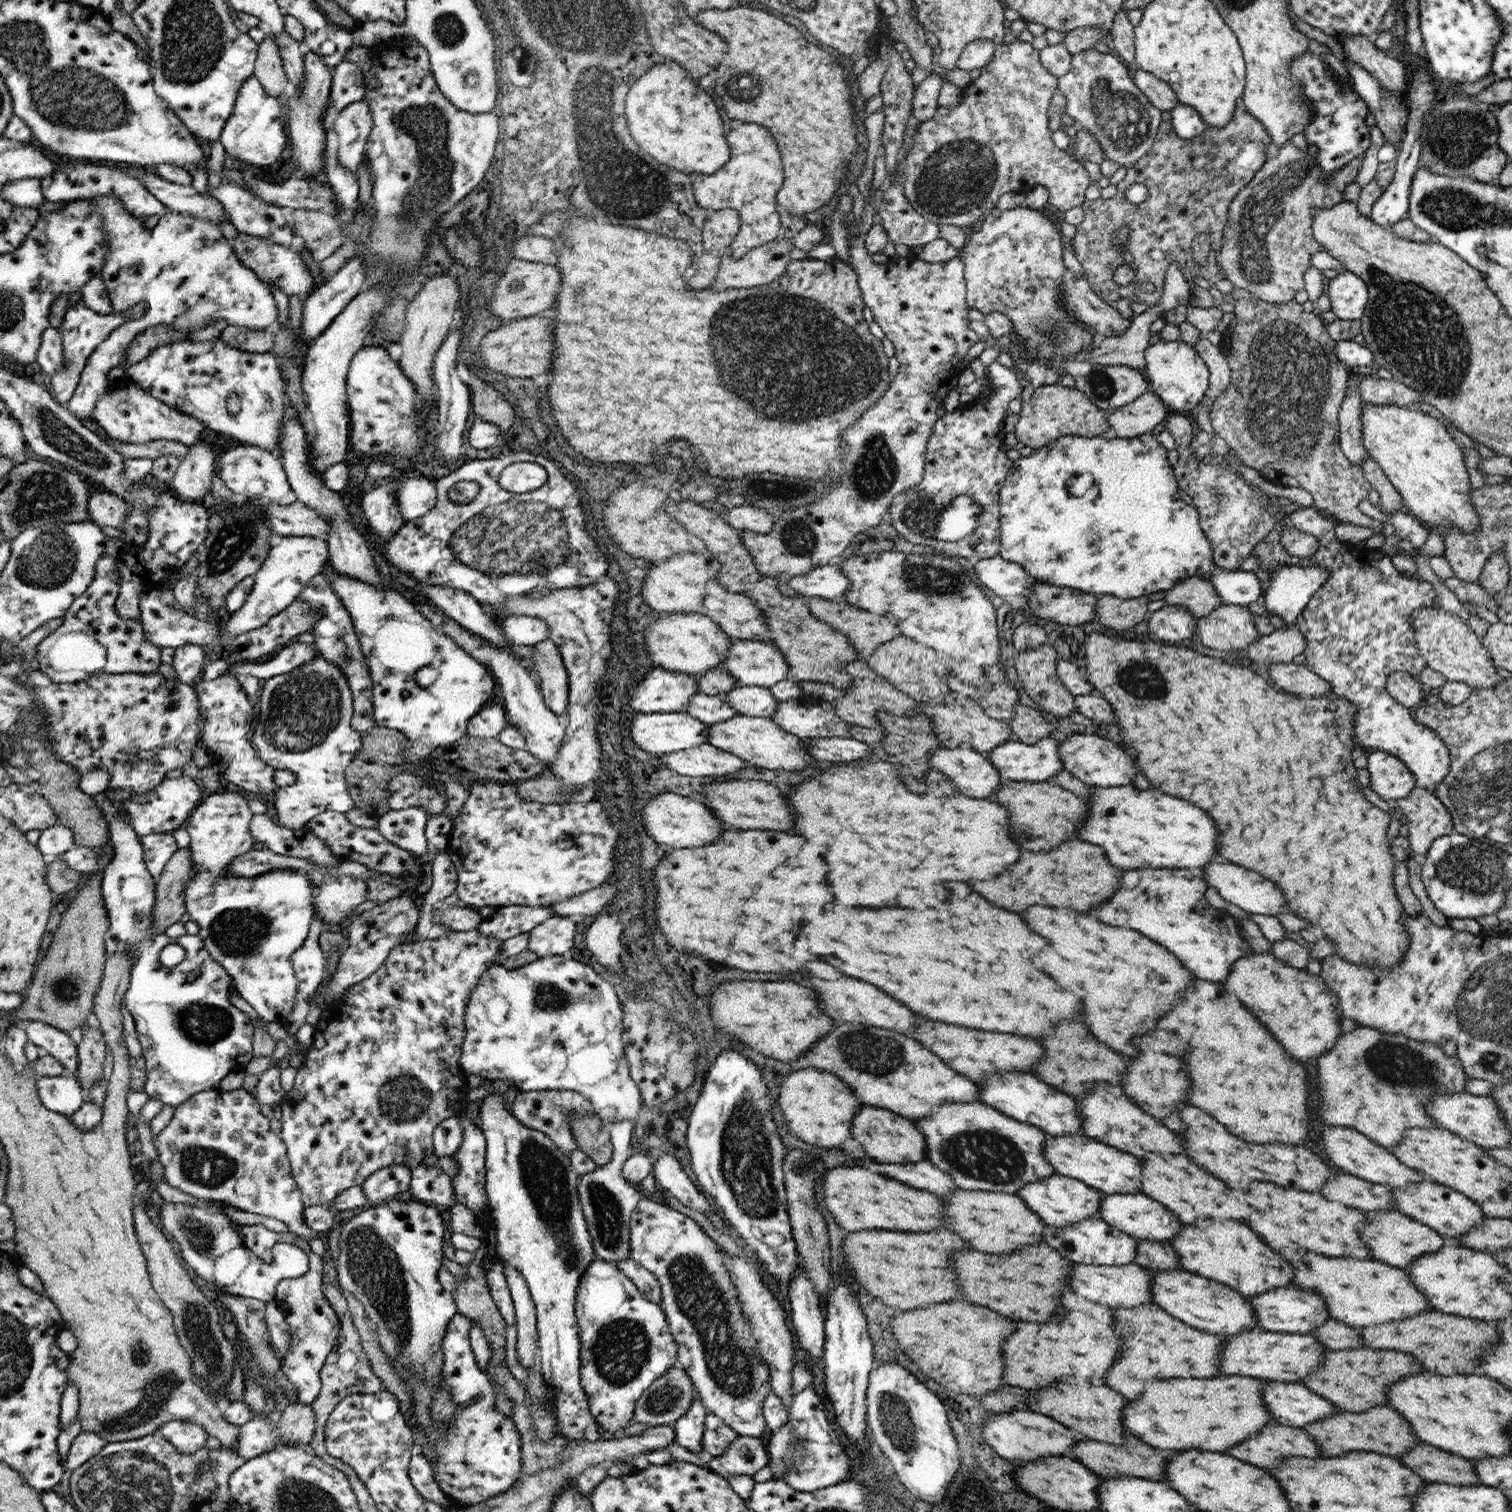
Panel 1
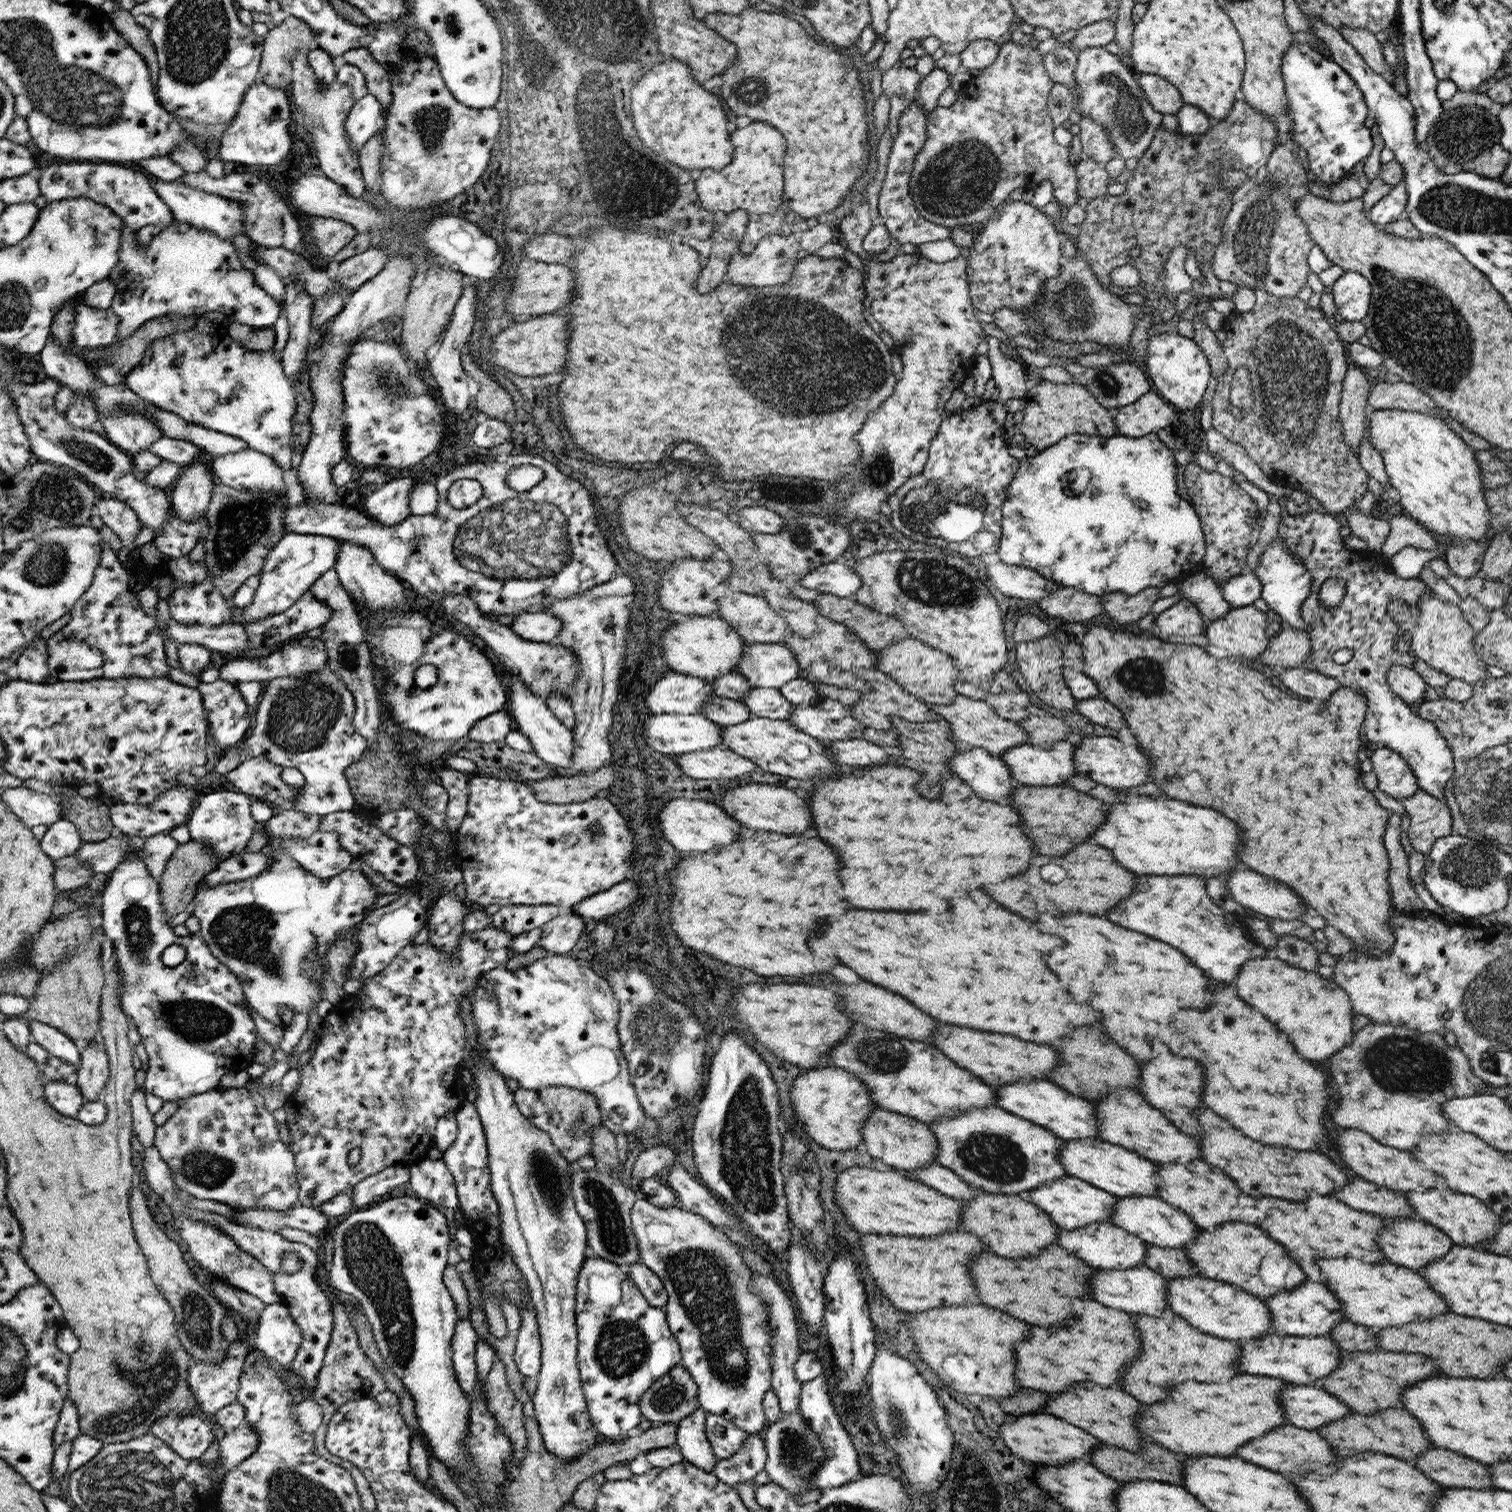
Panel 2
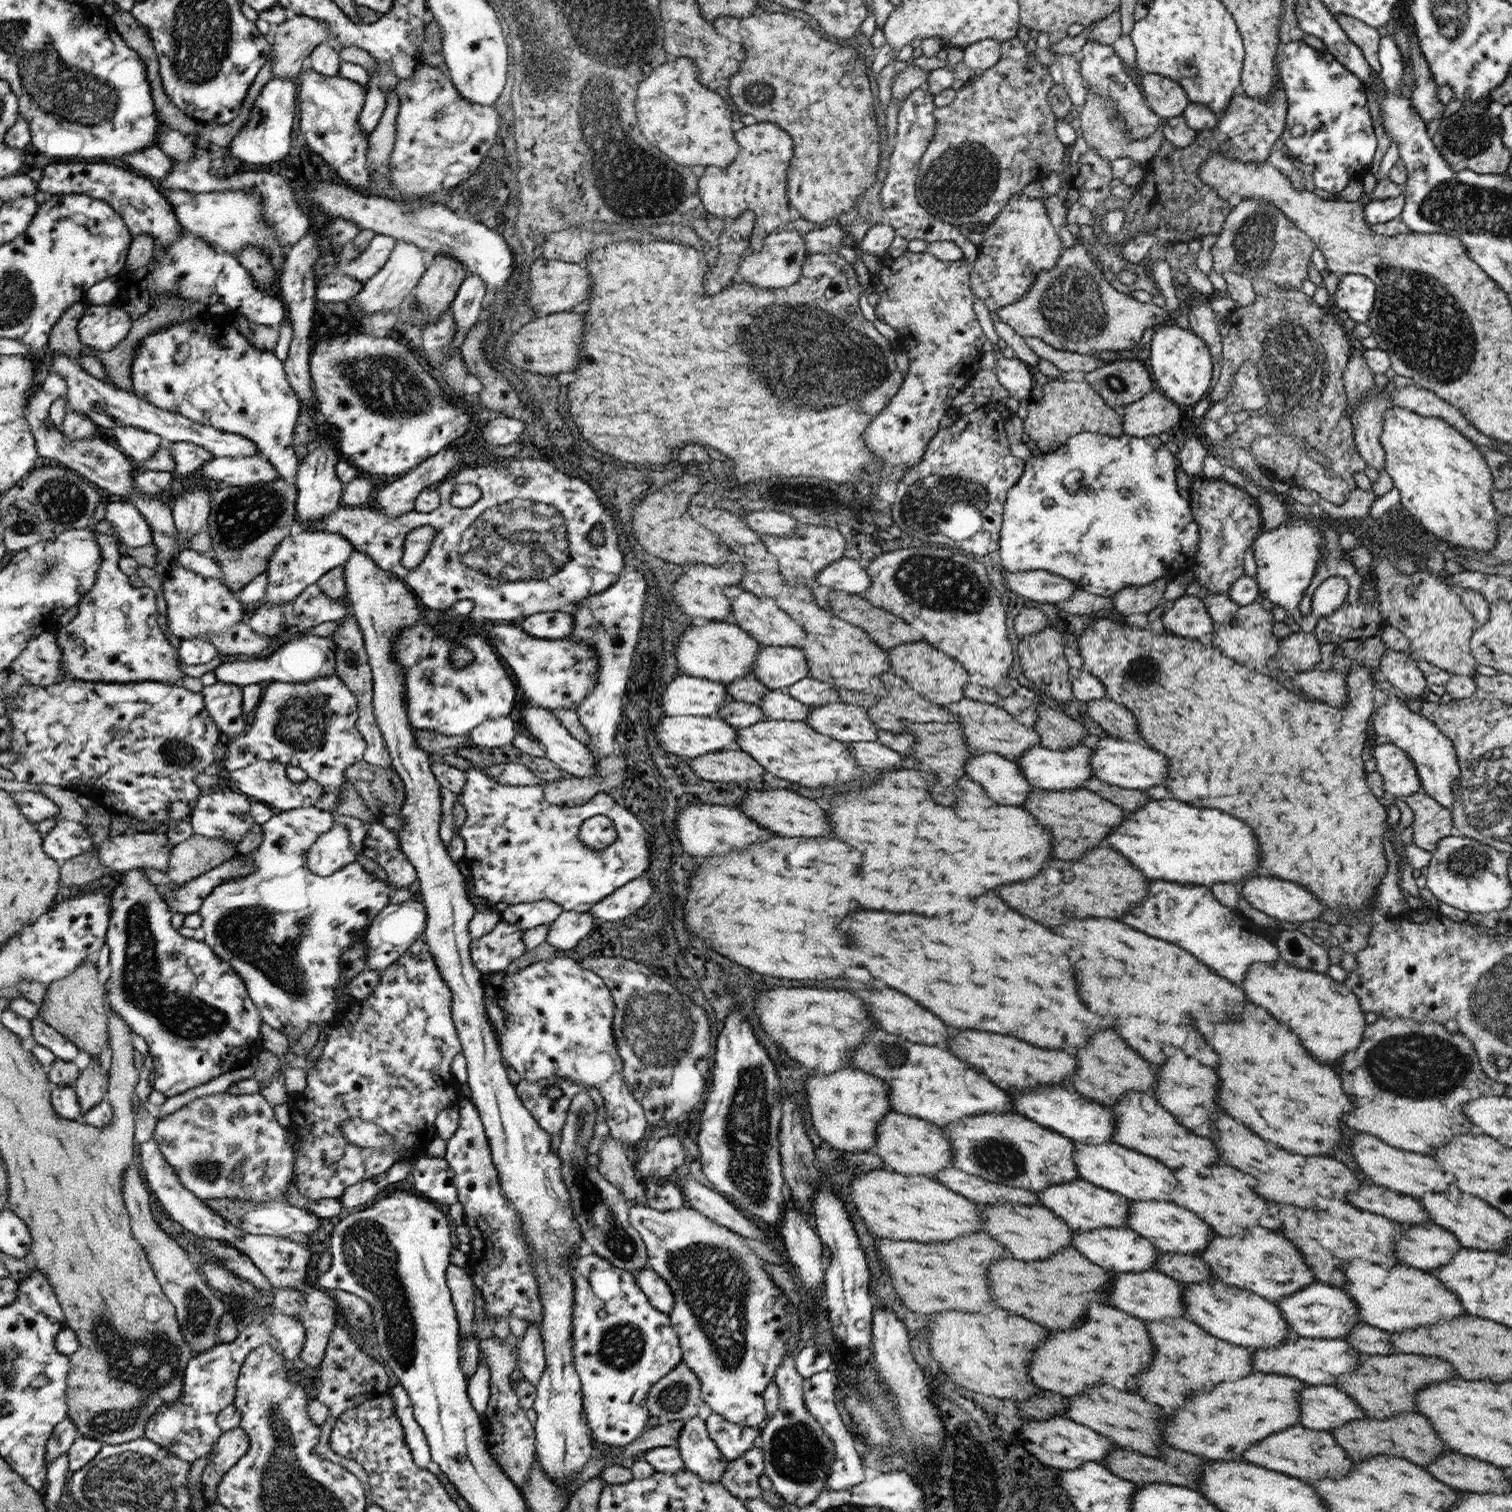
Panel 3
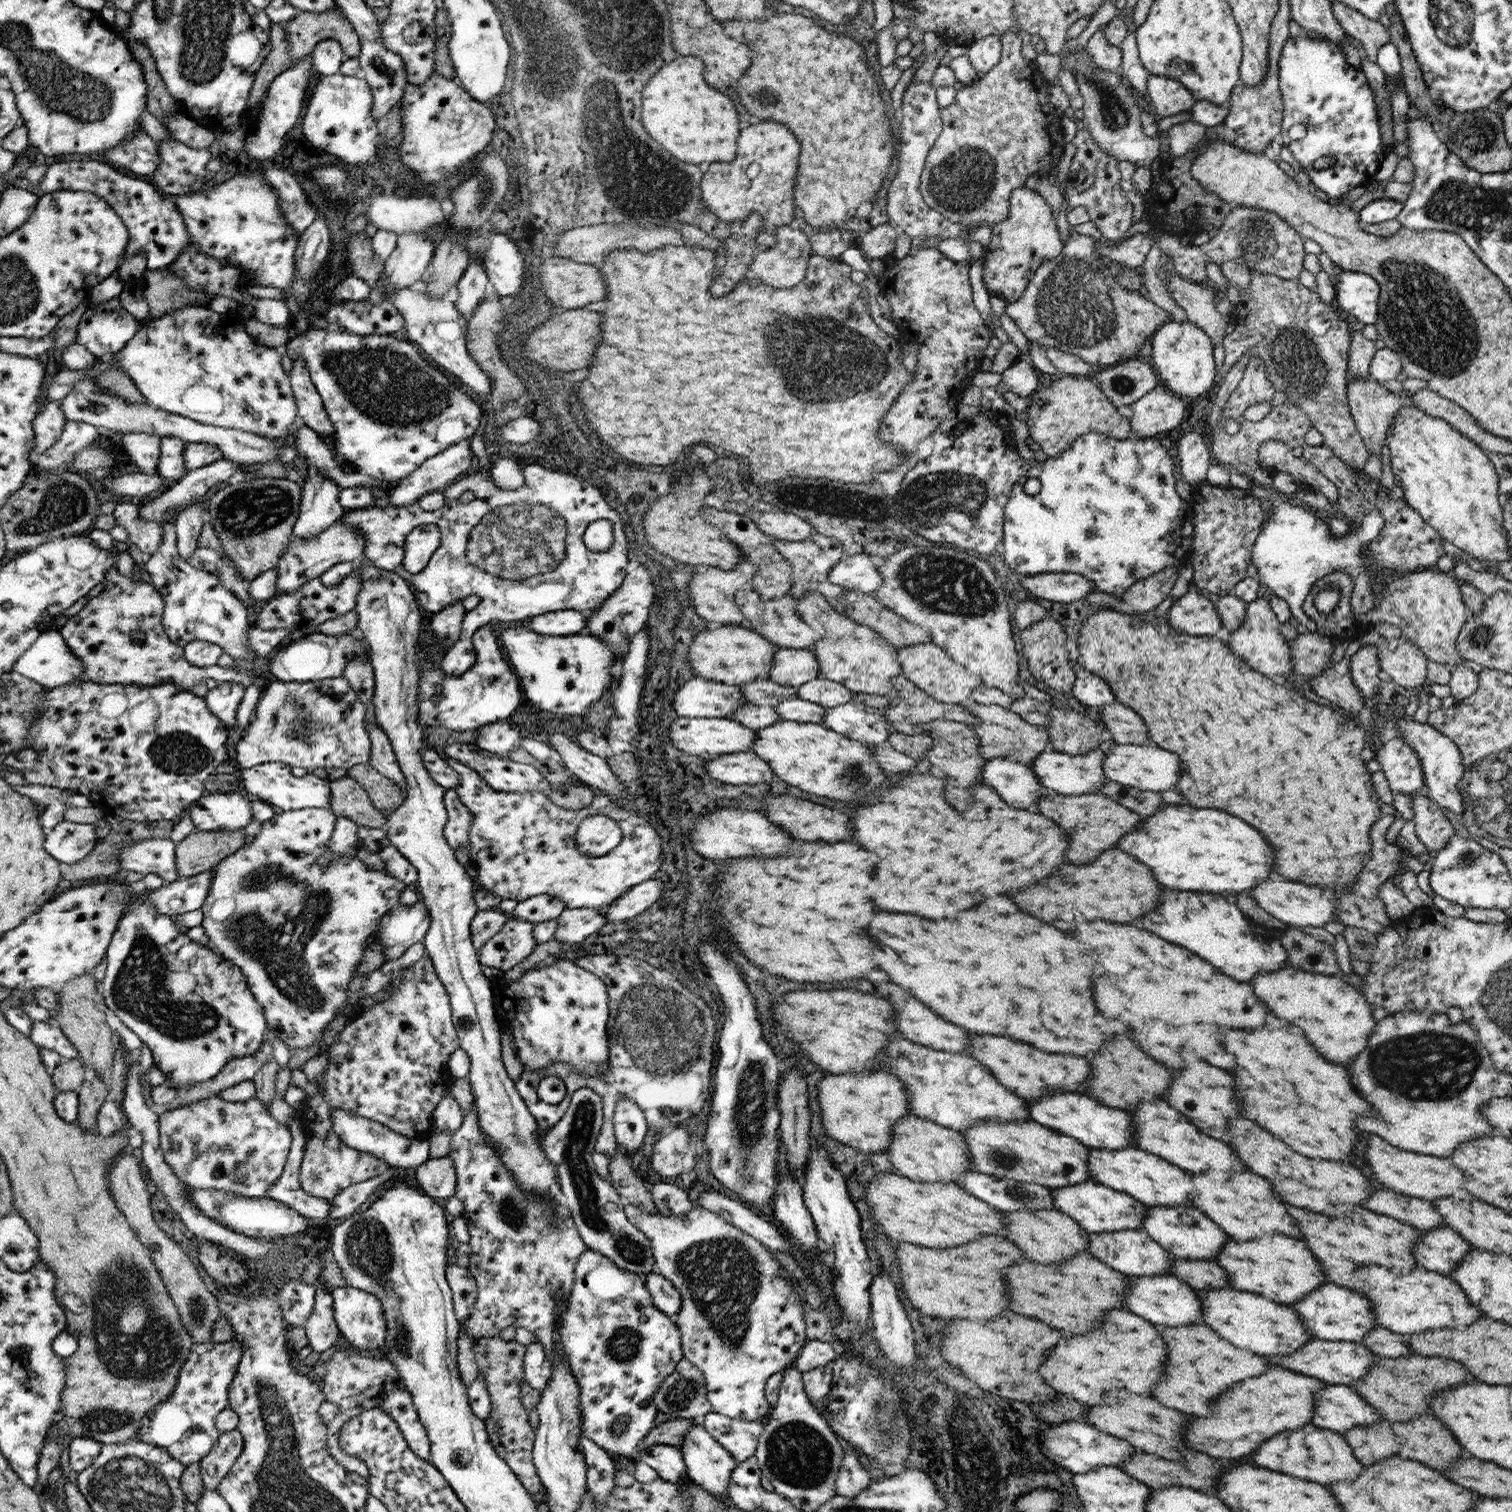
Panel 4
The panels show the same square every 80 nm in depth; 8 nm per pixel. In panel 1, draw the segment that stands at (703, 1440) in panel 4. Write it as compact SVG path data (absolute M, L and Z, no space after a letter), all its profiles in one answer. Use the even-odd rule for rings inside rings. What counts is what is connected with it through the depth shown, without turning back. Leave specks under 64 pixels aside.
M696 1393L687 1414L672 1424L675 1441L690 1452L701 1454L704 1459L708 1458L703 1450L703 1432L707 1415L708 1412L702 1397Z

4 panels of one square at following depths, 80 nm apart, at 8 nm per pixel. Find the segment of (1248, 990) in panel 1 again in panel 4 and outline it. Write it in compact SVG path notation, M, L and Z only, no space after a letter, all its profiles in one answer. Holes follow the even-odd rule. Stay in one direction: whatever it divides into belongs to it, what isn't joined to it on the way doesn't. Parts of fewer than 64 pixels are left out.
M1285 966L1280 970L1272 972L1261 972L1252 980L1254 992L1256 996L1260 996L1260 1000L1264 1000L1270 1008L1274 1008L1272 1012L1278 1018L1286 1018L1290 1024L1296 1024L1298 1028L1304 1030L1304 1034L1308 1038L1312 1038L1310 1042L1314 1044L1314 1048L1324 1054L1326 1060L1332 1062L1350 1062L1354 1060L1368 1044L1368 1038L1373 1033L1377 1025L1372 1015L1373 1008L1366 1000L1366 997L1355 987L1342 979L1342 976L1324 975L1318 973L1306 972L1294 967Z

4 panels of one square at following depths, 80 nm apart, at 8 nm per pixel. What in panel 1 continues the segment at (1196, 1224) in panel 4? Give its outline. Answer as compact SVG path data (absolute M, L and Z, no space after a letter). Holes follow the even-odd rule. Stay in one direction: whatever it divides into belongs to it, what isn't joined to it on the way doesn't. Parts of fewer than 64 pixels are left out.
M1101 1192L1100 1213L1097 1218L1115 1226L1120 1232L1125 1232L1135 1239L1152 1240L1161 1243L1170 1243L1175 1239L1183 1227L1183 1222L1176 1220L1168 1208L1160 1202L1146 1196L1144 1193L1116 1193L1105 1194Z

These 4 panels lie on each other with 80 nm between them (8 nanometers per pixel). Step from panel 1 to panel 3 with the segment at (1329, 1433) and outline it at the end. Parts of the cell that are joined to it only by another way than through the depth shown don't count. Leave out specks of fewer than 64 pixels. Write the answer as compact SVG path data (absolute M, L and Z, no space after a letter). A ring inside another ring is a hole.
M1401 1412L1392 1418L1372 1419L1370 1417L1351 1420L1330 1430L1338 1444L1346 1450L1352 1462L1368 1460L1380 1454L1396 1455L1412 1461L1421 1467L1432 1464L1437 1456L1444 1454L1448 1448L1442 1440L1438 1440L1430 1419L1418 1412Z

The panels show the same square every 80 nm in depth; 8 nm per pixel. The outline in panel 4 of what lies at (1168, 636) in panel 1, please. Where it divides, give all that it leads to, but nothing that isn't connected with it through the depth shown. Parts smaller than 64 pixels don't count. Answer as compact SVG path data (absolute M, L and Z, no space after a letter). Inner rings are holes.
M1195 591L1176 599L1166 620L1177 631L1192 636L1207 637L1208 634L1216 634L1223 627L1214 604Z

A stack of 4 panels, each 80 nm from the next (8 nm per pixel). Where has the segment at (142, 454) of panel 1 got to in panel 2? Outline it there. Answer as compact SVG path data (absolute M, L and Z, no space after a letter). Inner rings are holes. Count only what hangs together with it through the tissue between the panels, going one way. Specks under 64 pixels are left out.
M166 437L160 438L145 451L152 451L155 455L161 456L163 460L175 462L180 467L190 466L202 455L199 446L185 440Z

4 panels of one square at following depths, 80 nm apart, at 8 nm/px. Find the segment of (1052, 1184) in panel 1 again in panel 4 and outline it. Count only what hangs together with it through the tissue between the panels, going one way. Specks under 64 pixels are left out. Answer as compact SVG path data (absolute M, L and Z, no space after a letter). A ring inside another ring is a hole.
M1092 1180L1053 1189L1053 1199L1054 1210L1070 1216L1089 1233L1140 1231L1143 1228L1144 1217L1148 1213L1148 1207L1128 1193L1118 1192Z

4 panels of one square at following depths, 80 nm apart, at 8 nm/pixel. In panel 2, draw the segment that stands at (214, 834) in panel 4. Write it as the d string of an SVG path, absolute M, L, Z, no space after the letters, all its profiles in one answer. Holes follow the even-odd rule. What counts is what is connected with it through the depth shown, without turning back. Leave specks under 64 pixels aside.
M194 839L183 845L179 844L171 855L159 881L161 902L168 922L179 912L185 910L186 906L195 898L201 880L218 866L218 858L214 856L215 854L205 844Z

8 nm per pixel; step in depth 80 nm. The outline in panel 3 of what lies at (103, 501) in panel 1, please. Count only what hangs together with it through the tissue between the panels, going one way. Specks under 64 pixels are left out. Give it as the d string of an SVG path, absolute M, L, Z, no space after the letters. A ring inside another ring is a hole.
M108 498L105 520L116 530L120 540L132 548L153 542L150 523L132 503Z

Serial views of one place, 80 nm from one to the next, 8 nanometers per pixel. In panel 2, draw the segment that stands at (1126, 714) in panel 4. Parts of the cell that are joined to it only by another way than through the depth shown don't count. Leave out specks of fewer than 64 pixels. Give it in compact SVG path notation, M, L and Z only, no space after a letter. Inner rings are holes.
M1096 696L1076 702L1077 710L1096 724L1120 731L1126 727L1123 712L1105 698Z

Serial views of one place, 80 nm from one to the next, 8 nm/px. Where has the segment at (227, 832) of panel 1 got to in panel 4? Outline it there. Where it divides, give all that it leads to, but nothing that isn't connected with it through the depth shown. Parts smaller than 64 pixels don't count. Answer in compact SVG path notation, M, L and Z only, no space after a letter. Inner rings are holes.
M243 791L212 793L197 800L188 813L198 831L242 829L252 821L252 799ZM301 808L300 810L291 810L279 812L266 822L262 823L261 830L255 836L252 842L246 842L238 851L234 851L230 856L226 856L220 864L212 867L212 882L210 891L208 891L206 902L201 909L203 910L202 926L205 933L209 936L209 947L216 953L220 953L224 958L228 959L235 965L243 969L247 976L248 984L251 991L256 996L260 1004L263 1005L265 1015L279 1039L286 1044L289 1050L294 1048L310 1048L312 1044L321 1044L322 1032L326 1030L326 1026L336 1018L336 1014L342 1012L342 1008L348 1002L348 984L356 972L356 968L360 966L360 960L364 958L364 948L366 948L366 938L370 940L372 934L378 930L378 924L384 919L385 914L391 910L392 906L398 904L400 894L404 892L407 884L404 881L393 877L385 870L378 872L368 868L357 855L351 857L342 857L332 862L326 868L320 868L316 861L319 860L321 854L329 852L329 842L331 842L335 824L338 817L332 812L331 808Z

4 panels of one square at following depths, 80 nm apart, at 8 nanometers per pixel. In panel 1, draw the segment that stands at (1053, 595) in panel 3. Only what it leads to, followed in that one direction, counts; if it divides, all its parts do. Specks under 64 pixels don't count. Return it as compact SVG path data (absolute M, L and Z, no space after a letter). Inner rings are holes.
M999 555L978 562L976 572L980 582L986 584L998 596L1028 596L1032 593L1036 580L1018 563L1004 560Z

